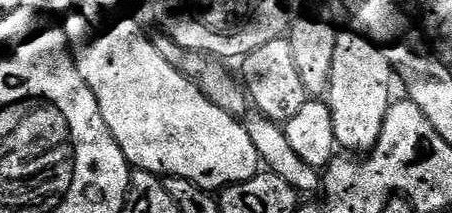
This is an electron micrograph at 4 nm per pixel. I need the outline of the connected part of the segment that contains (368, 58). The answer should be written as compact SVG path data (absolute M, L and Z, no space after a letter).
M337 32L337 43L333 46L333 67L329 67L325 100L333 119L336 146L351 155L366 155L377 143L383 130L385 115L393 104L393 74L382 49L362 32L354 32Z

